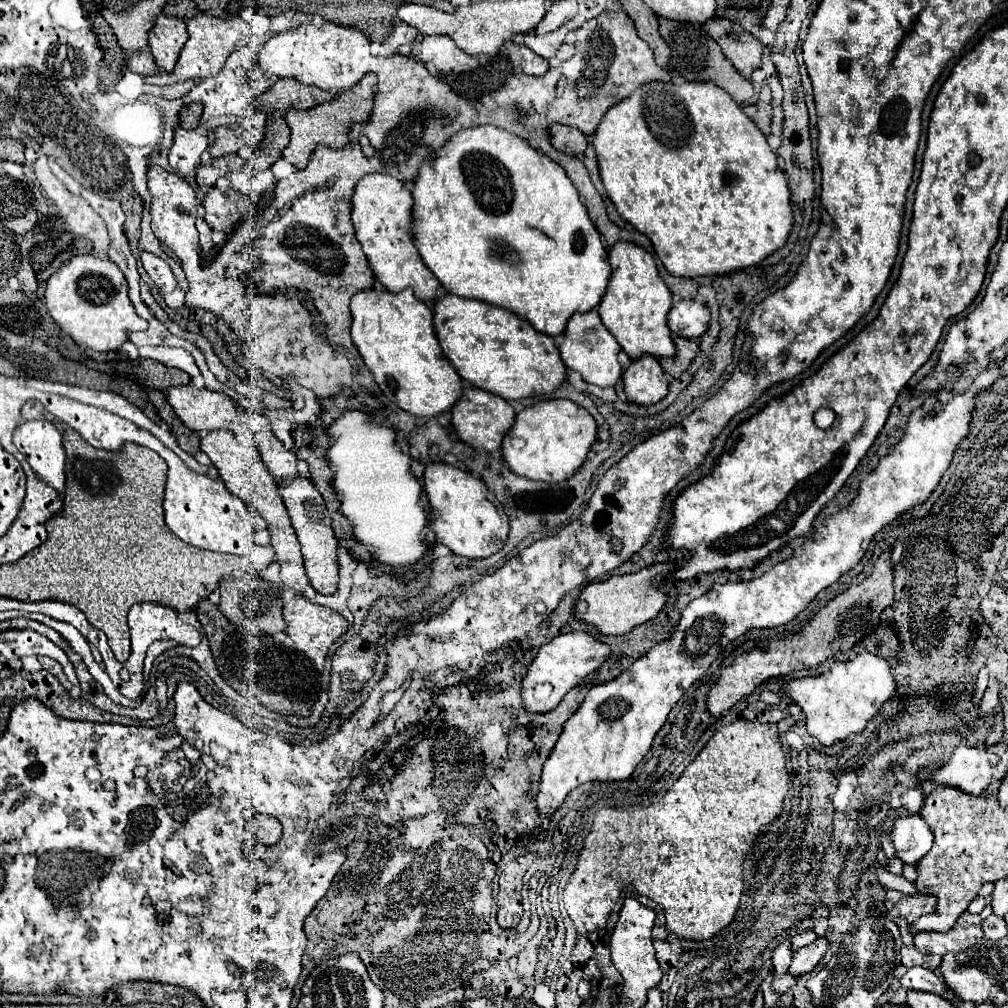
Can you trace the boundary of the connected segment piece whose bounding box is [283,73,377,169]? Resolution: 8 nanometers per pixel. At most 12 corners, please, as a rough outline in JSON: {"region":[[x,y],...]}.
{"region":[[369,73],[329,103],[289,109],[283,157],[305,169],[315,145],[347,145],[369,121],[377,77]]}

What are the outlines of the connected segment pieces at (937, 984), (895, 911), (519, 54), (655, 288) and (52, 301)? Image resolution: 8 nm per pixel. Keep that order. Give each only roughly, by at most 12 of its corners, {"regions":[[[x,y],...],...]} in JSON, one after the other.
{"regions":[[[911,967],[903,977],[905,989],[935,993],[959,1001],[957,993],[923,967]],[[887,891],[885,907],[909,925],[935,911],[925,893],[903,895]],[[505,43],[513,65],[527,75],[545,75],[549,63],[529,47]],[[619,241],[599,303],[629,359],[673,357],[671,291],[653,257]],[[75,255],[47,281],[53,321],[119,349],[149,325],[109,259]]]}

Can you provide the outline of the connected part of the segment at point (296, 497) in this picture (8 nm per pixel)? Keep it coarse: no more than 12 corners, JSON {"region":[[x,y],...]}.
{"region":[[309,479],[279,483],[311,587],[337,591],[337,539]]}

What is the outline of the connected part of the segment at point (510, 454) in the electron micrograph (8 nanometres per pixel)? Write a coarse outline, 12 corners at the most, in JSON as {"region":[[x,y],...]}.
{"region":[[573,401],[517,415],[501,453],[513,473],[561,483],[585,463],[597,423]]}

